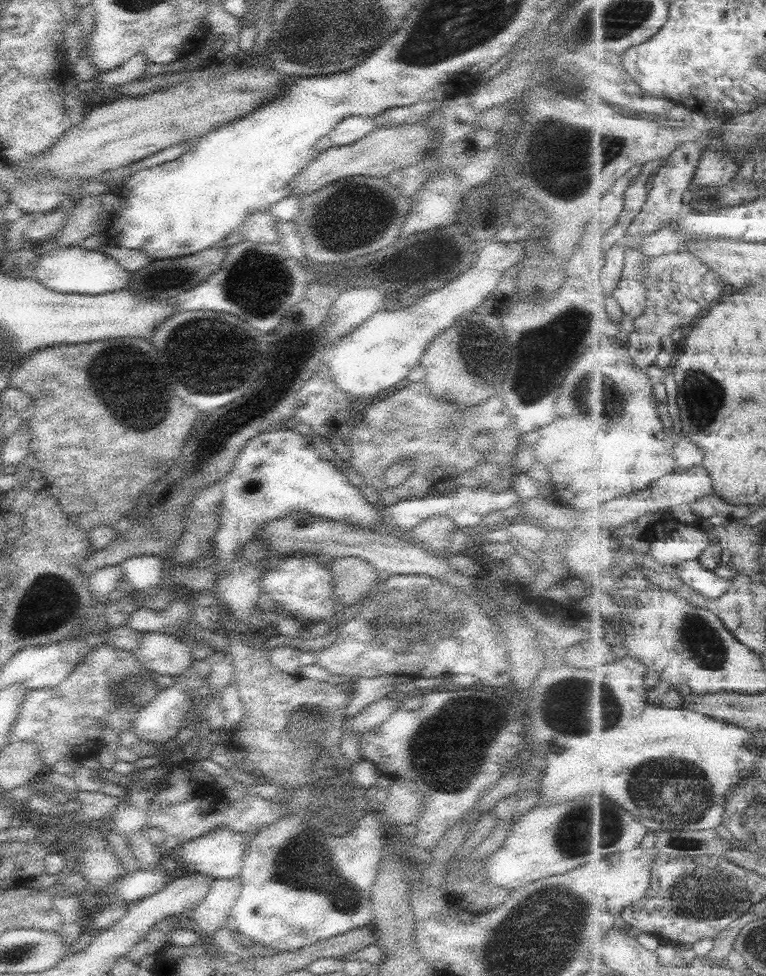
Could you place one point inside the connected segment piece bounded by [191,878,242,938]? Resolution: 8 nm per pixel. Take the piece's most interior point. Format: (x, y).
(212, 914)

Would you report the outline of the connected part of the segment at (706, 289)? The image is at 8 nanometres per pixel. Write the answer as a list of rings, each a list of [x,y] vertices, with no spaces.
[[[692,251],[676,252],[676,254],[666,254],[662,258],[654,258],[652,264],[648,266],[646,285],[650,306],[642,318],[638,317],[636,322],[633,322],[640,334],[634,334],[631,336],[632,342],[628,342],[630,346],[634,346],[629,348],[634,356],[634,365],[642,371],[648,371],[656,364],[662,352],[654,348],[662,348],[660,342],[664,336],[678,337],[682,327],[698,322],[702,314],[710,314],[710,310],[714,310],[714,306],[718,306],[718,302],[726,298],[726,288],[728,288],[726,280],[723,280],[720,274]]]

